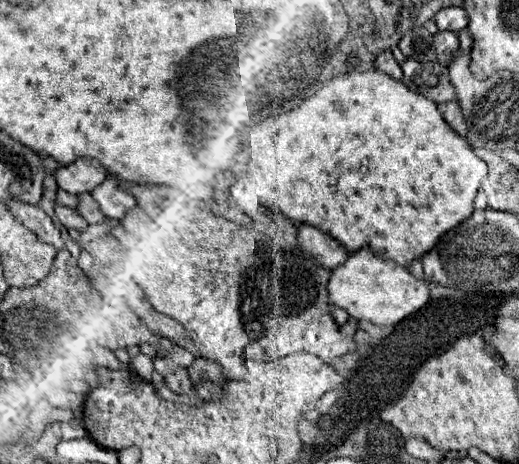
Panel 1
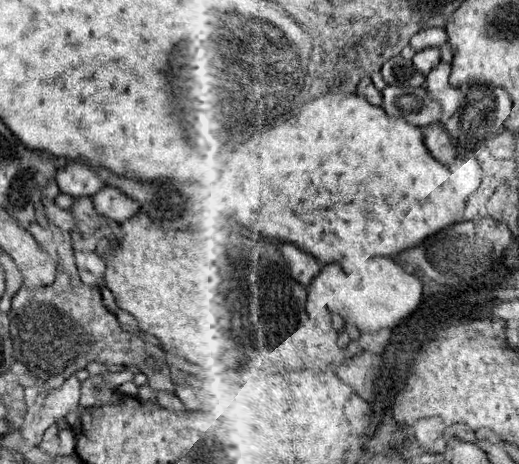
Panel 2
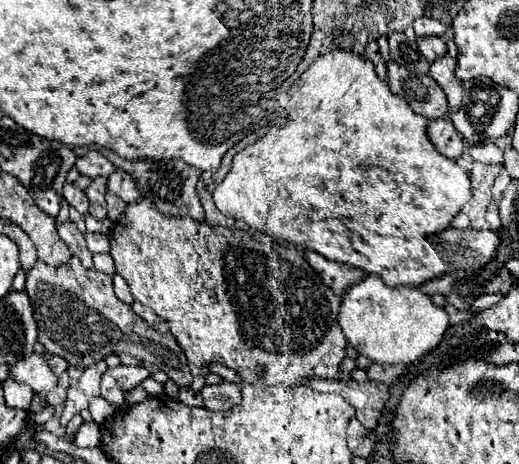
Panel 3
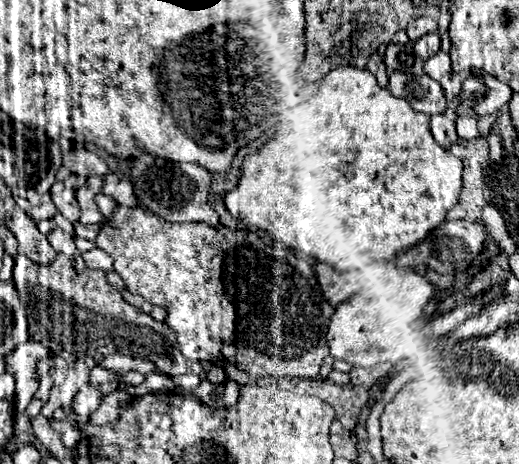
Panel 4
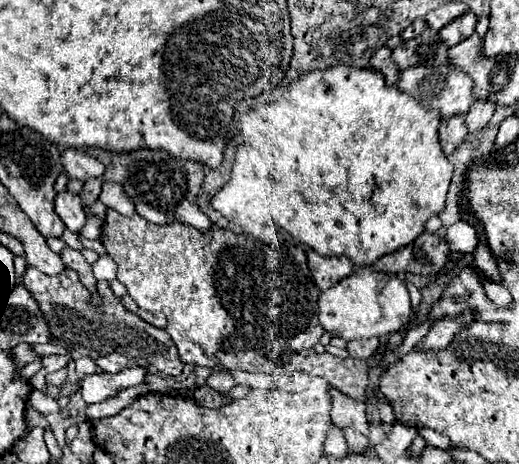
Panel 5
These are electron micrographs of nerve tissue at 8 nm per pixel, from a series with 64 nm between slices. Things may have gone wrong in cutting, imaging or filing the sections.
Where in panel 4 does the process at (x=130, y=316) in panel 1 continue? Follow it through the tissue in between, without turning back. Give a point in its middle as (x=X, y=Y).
(x=70, y=311)

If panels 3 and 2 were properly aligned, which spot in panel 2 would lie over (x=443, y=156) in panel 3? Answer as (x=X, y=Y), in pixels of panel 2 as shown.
(x=437, y=163)

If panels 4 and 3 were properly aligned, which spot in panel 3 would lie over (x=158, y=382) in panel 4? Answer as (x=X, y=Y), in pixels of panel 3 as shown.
(x=167, y=390)

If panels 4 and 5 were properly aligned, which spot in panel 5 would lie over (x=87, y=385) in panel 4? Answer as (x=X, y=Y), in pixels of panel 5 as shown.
(x=90, y=379)

